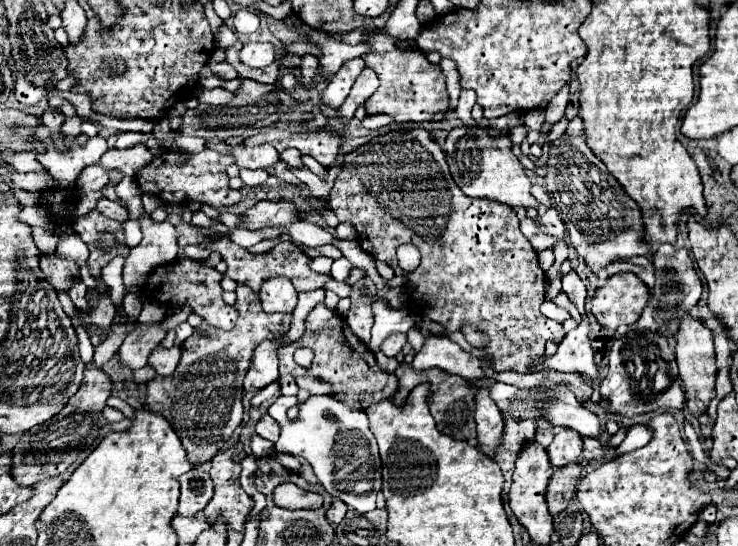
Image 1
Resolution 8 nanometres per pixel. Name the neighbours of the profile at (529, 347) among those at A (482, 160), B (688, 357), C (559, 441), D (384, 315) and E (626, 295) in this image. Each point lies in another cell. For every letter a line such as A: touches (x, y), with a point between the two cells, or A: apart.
A: touches (463, 191)
B: apart
C: apart
D: touches (410, 310)
E: apart

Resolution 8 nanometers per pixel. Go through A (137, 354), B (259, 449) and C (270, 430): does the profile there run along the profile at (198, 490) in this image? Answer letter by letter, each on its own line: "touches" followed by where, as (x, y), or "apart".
A: apart
B: apart
C: apart

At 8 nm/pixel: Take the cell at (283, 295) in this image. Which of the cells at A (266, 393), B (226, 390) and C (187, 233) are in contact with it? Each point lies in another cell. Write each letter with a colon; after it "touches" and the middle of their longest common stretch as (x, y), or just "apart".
A: apart
B: touches (276, 312)
C: touches (281, 276)

